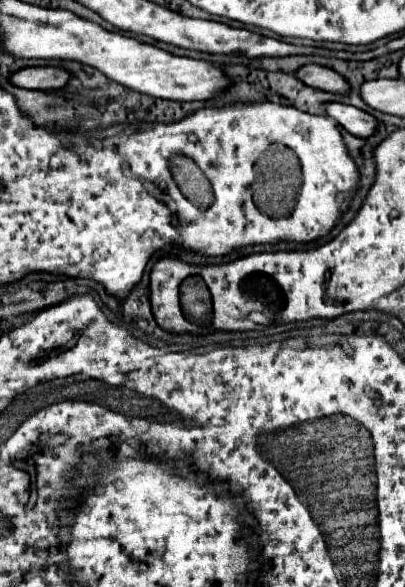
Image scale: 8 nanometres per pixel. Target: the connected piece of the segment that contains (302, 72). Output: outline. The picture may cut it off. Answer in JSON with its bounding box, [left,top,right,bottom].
[295,64,349,94]

